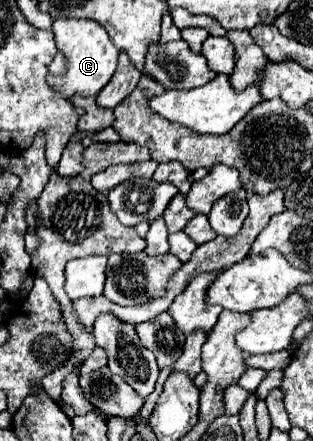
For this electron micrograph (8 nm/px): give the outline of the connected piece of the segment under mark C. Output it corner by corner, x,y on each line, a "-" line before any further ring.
57,18
53,22
55,32
55,44
57,50
65,56
65,74
47,74
47,84
59,92
65,100
71,100
73,96
97,96
101,88
111,80
117,68
117,56
119,50
111,42
109,34
101,24
95,24
91,20
73,20
73,18

